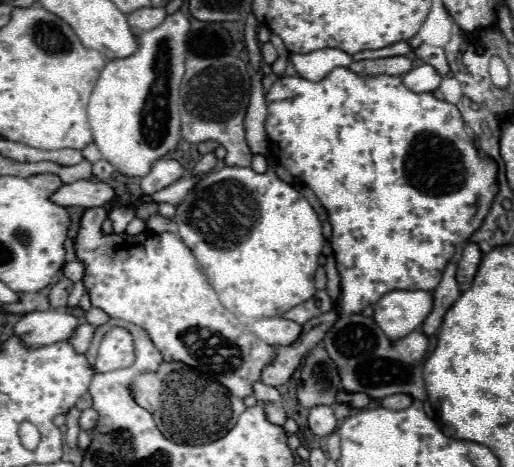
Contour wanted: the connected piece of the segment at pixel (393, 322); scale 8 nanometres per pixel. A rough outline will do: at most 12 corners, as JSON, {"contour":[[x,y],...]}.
{"contour":[[392,291],[374,321],[400,339],[422,325],[430,291]]}

